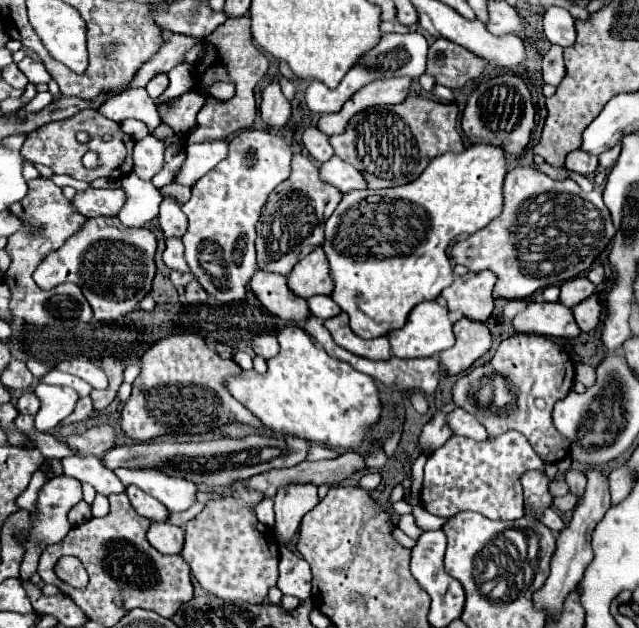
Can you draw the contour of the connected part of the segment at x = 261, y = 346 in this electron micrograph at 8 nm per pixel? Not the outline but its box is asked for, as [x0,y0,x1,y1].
[253,335,279,361]

